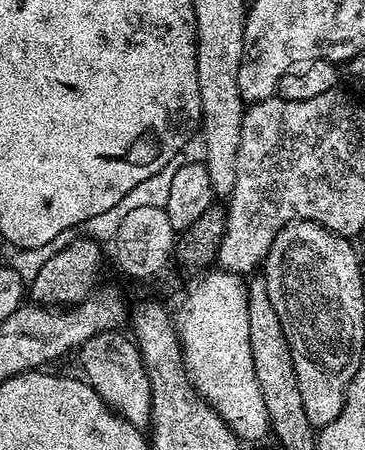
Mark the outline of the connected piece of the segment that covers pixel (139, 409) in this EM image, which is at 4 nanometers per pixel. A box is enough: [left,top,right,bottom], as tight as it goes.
[78,329,151,429]

